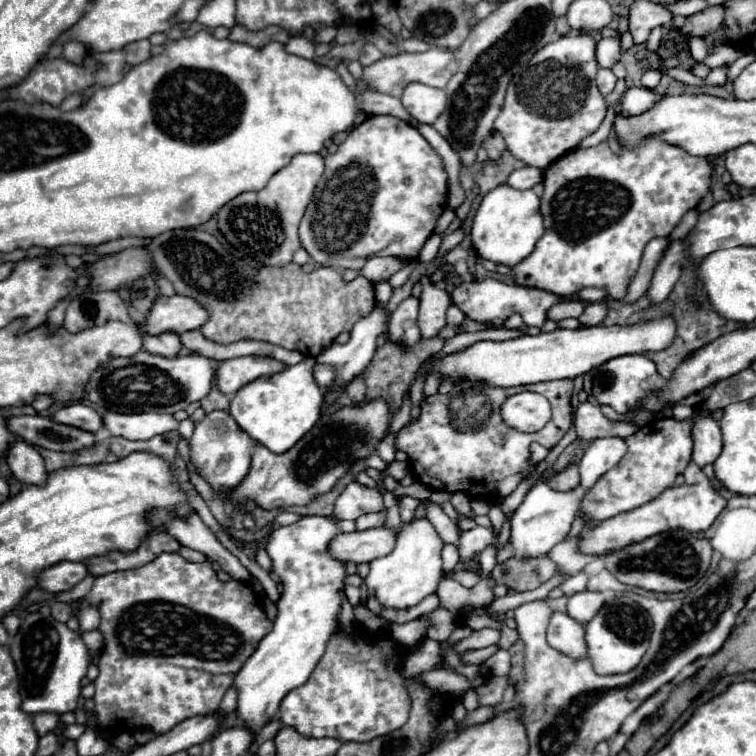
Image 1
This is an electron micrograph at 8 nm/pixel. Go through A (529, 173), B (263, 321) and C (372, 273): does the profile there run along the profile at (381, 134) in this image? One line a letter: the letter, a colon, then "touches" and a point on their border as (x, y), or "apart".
A: apart
B: touches (329, 267)
C: touches (384, 256)

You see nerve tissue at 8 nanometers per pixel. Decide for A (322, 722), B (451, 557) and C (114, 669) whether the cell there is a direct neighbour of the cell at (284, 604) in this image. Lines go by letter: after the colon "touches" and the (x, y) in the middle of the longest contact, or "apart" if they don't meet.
A: touches (310, 673)
B: apart
C: touches (252, 653)

